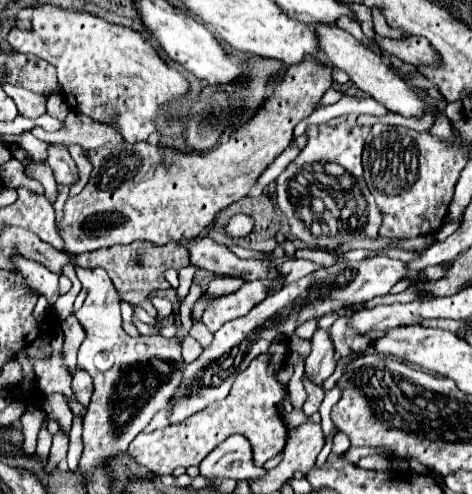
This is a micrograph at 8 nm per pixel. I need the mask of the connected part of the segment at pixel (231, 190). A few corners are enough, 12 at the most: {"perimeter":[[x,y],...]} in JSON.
{"perimeter":[[331,63],[287,69],[207,155],[87,151],[63,249],[201,235],[319,107]]}

